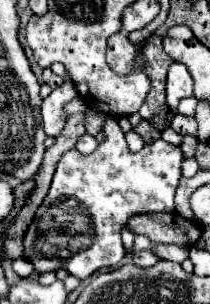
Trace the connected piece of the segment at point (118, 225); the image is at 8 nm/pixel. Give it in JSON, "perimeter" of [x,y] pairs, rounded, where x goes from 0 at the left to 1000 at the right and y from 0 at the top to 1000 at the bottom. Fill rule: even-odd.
{"perimeter":[[[552,388],[495,401],[495,441],[505,461],[438,507],[410,513],[343,487],[286,520],[229,645],[133,743],[114,842],[190,901],[314,882],[410,921],[495,875],[543,882],[600,836],[571,770],[638,704],[829,697],[829,632],[876,526],[857,480],[743,461],[667,500],[619,500]]]}

